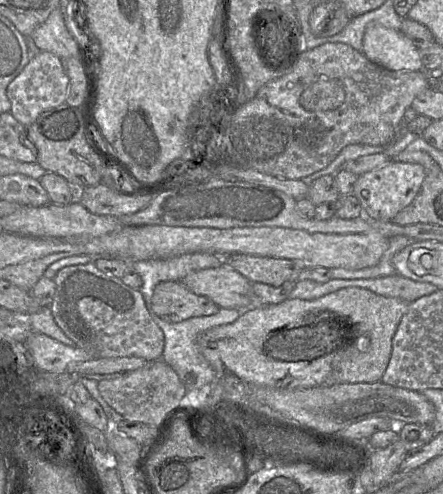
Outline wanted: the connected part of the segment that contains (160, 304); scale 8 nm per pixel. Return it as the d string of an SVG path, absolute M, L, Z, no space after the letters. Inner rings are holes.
M163 281L154 289L151 309L162 320L178 323L192 317L214 315L220 307L208 297L193 293L181 282Z

